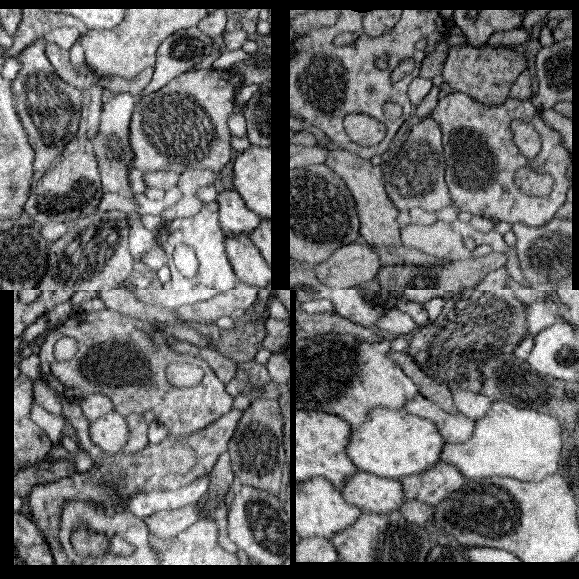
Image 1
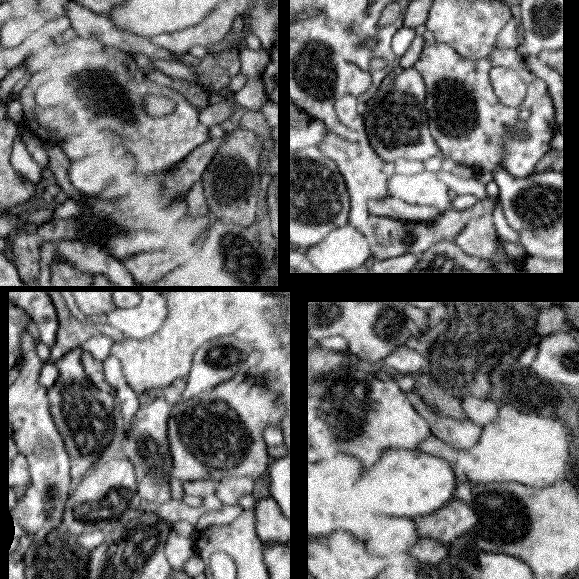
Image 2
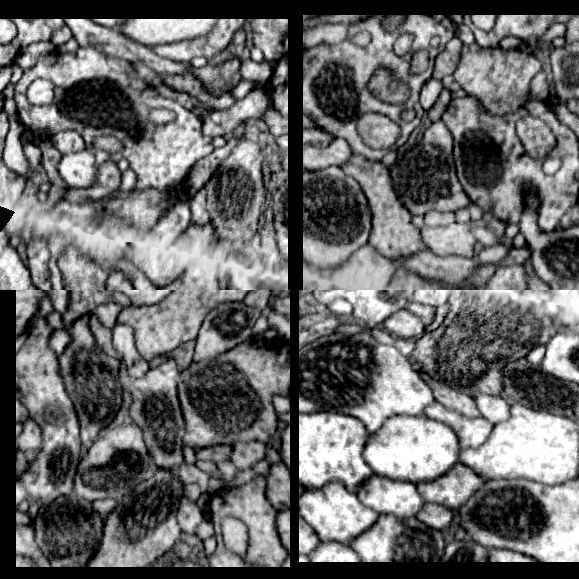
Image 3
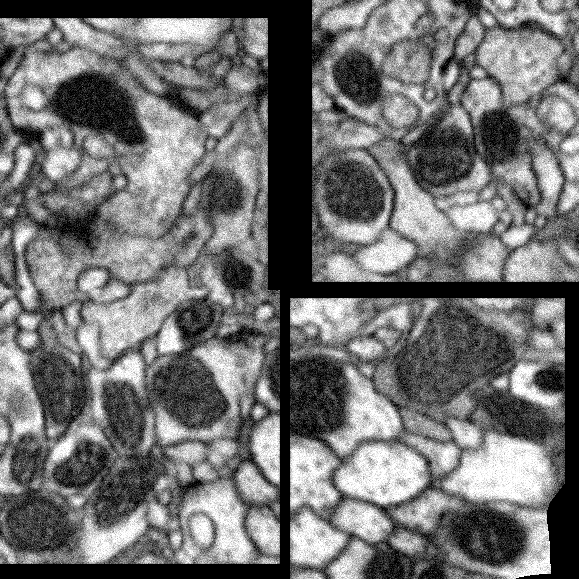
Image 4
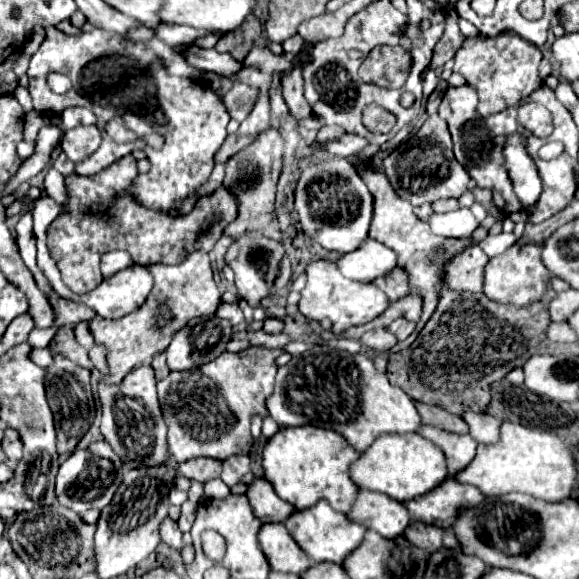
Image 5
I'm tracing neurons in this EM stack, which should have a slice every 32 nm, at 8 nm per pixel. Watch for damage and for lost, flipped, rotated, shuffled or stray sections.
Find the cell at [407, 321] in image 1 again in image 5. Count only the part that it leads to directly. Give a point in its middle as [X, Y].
[383, 341]

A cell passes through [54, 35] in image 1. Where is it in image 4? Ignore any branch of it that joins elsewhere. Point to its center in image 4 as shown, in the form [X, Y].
[72, 313]

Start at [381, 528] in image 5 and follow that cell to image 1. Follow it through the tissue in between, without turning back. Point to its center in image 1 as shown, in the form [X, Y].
[366, 492]

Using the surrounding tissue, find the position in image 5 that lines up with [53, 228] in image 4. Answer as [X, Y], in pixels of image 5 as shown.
[75, 210]

